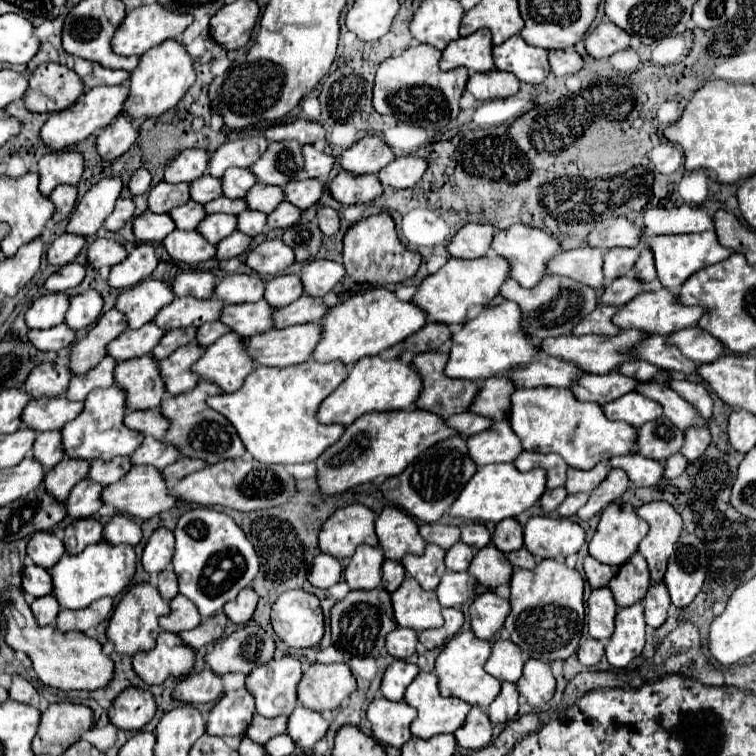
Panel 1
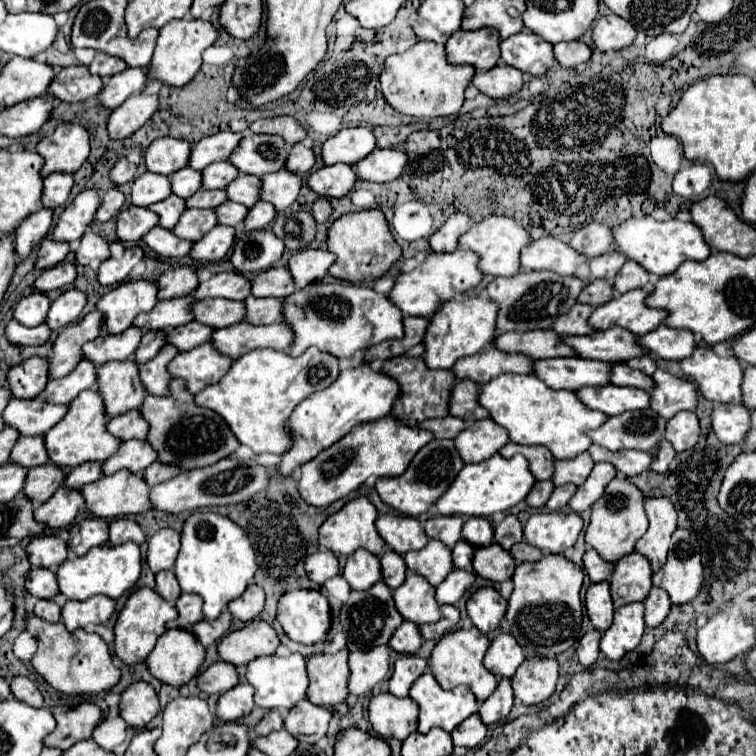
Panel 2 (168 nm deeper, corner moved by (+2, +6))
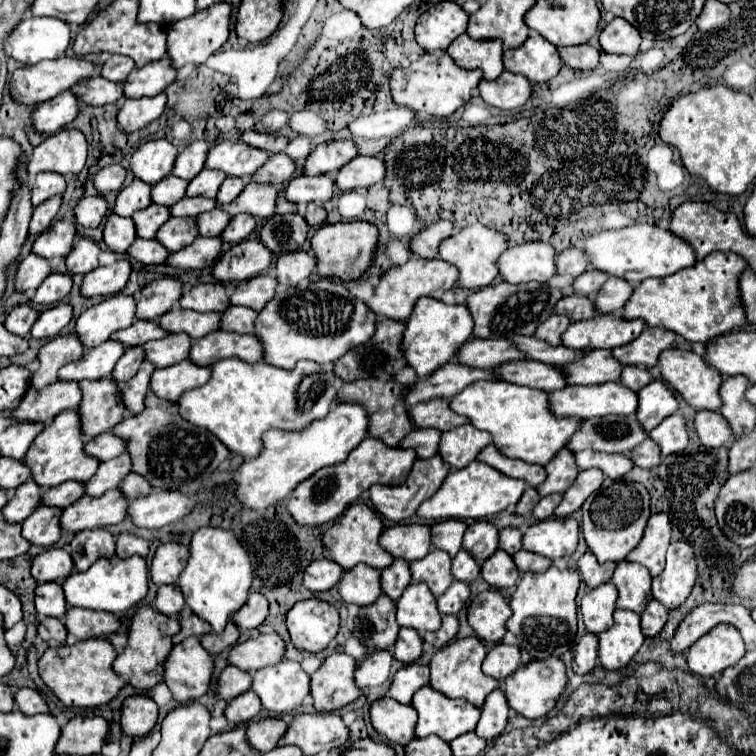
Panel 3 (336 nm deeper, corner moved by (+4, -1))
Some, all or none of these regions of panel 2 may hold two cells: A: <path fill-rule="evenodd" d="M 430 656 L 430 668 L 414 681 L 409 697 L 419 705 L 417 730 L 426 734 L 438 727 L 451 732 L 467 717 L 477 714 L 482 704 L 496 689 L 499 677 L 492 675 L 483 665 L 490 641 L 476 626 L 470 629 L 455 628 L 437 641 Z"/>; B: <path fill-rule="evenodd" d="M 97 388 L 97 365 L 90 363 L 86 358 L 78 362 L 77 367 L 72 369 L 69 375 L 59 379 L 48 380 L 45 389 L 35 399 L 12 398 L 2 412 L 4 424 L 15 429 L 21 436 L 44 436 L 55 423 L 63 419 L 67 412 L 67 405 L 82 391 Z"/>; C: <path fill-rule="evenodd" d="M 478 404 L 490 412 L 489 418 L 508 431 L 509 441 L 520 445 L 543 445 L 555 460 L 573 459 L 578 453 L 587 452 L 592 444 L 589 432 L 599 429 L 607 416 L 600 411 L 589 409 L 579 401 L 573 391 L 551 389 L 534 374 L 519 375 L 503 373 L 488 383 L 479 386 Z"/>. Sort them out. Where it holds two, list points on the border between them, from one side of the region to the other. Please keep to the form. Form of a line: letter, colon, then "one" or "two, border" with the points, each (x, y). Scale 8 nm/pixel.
A: two, border (430, 669), (435, 680), (444, 689), (451, 689), (457, 684), (465, 684), (479, 703)
B: two, border (38, 396), (48, 402), (66, 405)
C: one

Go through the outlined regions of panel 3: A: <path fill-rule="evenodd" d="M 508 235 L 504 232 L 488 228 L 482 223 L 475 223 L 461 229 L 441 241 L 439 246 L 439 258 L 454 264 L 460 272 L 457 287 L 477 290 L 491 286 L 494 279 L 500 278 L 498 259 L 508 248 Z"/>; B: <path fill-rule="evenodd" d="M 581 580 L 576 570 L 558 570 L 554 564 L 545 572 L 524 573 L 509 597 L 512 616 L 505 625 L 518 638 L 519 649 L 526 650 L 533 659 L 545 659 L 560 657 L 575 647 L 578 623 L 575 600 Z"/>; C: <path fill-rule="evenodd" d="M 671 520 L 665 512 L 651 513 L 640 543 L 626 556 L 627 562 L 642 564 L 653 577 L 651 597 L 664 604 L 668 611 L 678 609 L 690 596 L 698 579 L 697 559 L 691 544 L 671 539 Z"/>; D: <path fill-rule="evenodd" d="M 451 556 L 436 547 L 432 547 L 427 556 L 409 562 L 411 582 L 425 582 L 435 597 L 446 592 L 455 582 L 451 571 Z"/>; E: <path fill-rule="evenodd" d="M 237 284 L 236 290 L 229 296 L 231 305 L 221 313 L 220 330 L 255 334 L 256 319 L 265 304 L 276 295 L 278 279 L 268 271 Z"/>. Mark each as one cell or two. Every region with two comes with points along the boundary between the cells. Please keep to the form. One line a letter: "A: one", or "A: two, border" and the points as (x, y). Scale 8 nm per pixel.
A: one
B: one
C: two, border (672, 540), (667, 547), (662, 571), (653, 577)
D: one
E: two, border (231, 305), (244, 305), (259, 312)

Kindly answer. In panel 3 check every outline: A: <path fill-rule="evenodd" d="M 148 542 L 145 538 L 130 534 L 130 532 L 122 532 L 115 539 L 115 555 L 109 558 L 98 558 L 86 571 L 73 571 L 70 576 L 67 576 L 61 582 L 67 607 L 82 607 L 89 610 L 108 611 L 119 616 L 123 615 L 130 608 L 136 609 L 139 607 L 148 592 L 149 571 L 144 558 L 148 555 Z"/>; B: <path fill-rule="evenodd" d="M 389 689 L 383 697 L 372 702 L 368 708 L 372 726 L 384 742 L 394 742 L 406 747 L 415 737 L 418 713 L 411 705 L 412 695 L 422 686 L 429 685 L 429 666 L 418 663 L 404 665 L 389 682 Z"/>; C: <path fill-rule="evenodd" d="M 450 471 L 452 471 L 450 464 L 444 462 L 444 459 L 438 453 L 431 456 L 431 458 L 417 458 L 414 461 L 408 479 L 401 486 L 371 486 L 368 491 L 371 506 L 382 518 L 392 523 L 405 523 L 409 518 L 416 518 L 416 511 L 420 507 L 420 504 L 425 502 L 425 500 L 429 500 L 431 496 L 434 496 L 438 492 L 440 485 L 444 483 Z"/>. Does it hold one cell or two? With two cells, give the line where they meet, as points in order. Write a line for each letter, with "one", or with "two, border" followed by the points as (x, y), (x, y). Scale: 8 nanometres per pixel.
A: two, border (115, 555), (127, 557), (138, 554), (143, 557)
B: two, border (387, 692), (390, 697), (399, 703), (410, 705)
C: one

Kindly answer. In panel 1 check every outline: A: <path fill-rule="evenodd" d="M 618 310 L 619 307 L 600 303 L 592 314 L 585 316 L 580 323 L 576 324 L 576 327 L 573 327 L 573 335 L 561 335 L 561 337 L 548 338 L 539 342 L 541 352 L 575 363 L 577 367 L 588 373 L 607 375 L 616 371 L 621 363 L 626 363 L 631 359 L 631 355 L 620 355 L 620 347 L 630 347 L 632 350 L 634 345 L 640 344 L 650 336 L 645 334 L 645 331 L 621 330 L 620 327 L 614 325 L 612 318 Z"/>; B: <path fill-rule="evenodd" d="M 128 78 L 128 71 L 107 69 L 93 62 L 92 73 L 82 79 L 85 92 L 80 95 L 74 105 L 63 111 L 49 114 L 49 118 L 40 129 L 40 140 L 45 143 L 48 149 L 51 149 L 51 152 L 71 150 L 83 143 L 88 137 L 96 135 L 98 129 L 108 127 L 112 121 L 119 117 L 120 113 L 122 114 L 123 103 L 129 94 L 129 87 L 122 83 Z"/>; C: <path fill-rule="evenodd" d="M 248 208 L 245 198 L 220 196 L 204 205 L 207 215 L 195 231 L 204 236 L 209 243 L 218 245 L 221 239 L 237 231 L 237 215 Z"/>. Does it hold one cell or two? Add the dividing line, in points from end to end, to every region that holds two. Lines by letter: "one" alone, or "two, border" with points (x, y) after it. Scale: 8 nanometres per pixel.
A: two, border (621, 330), (615, 335), (592, 333), (573, 335)
B: two, border (121, 84), (94, 85), (85, 90)
C: two, border (207, 214), (223, 212), (236, 216)

